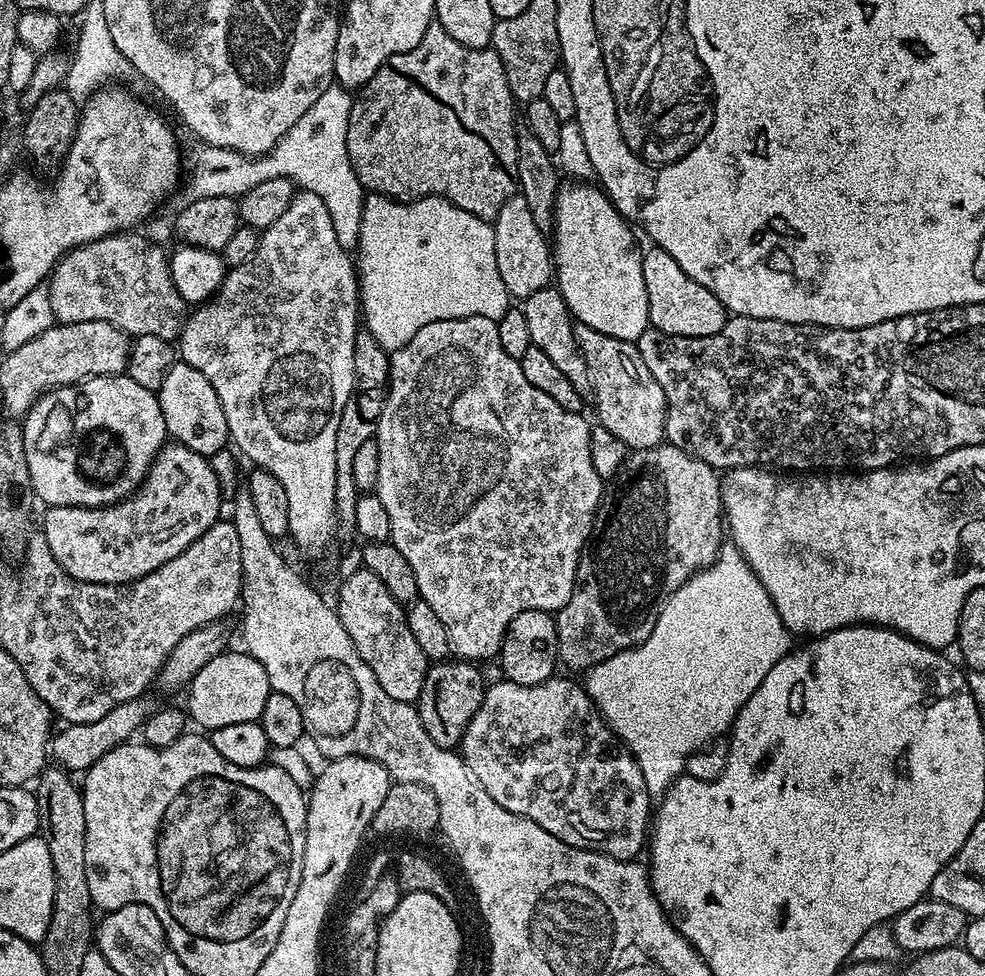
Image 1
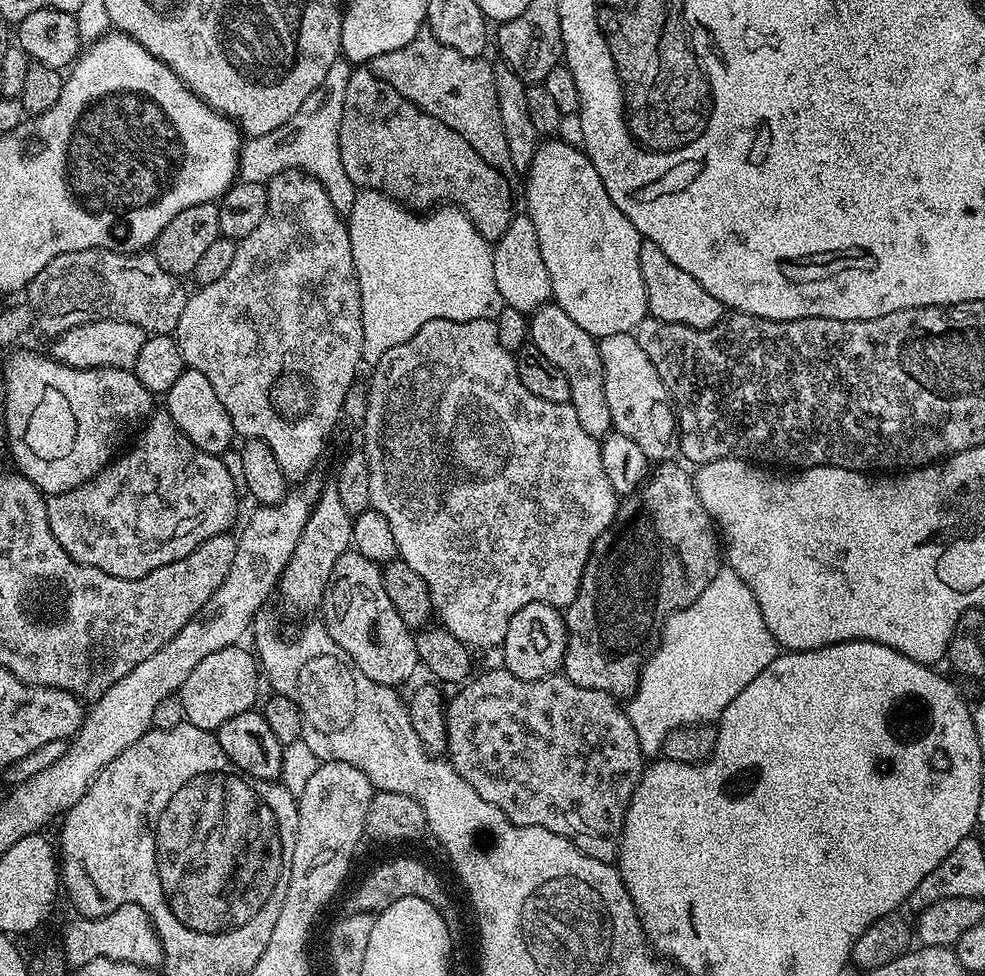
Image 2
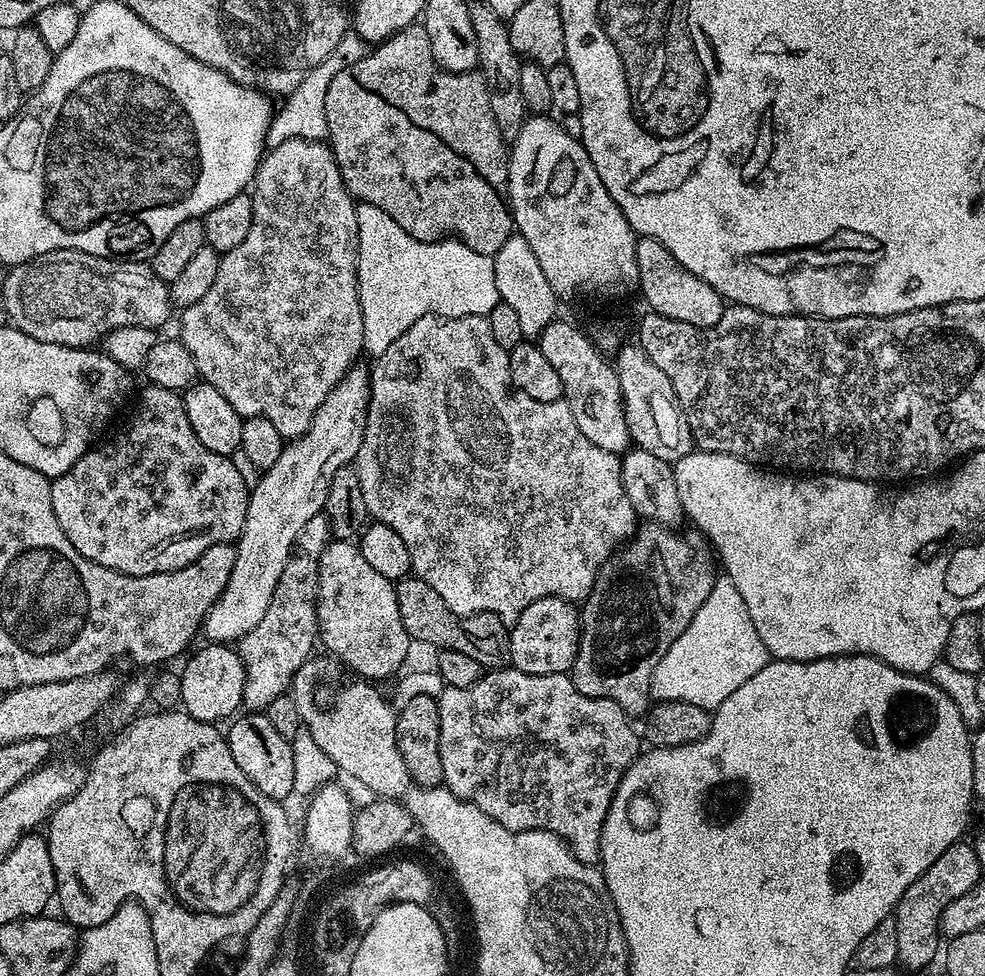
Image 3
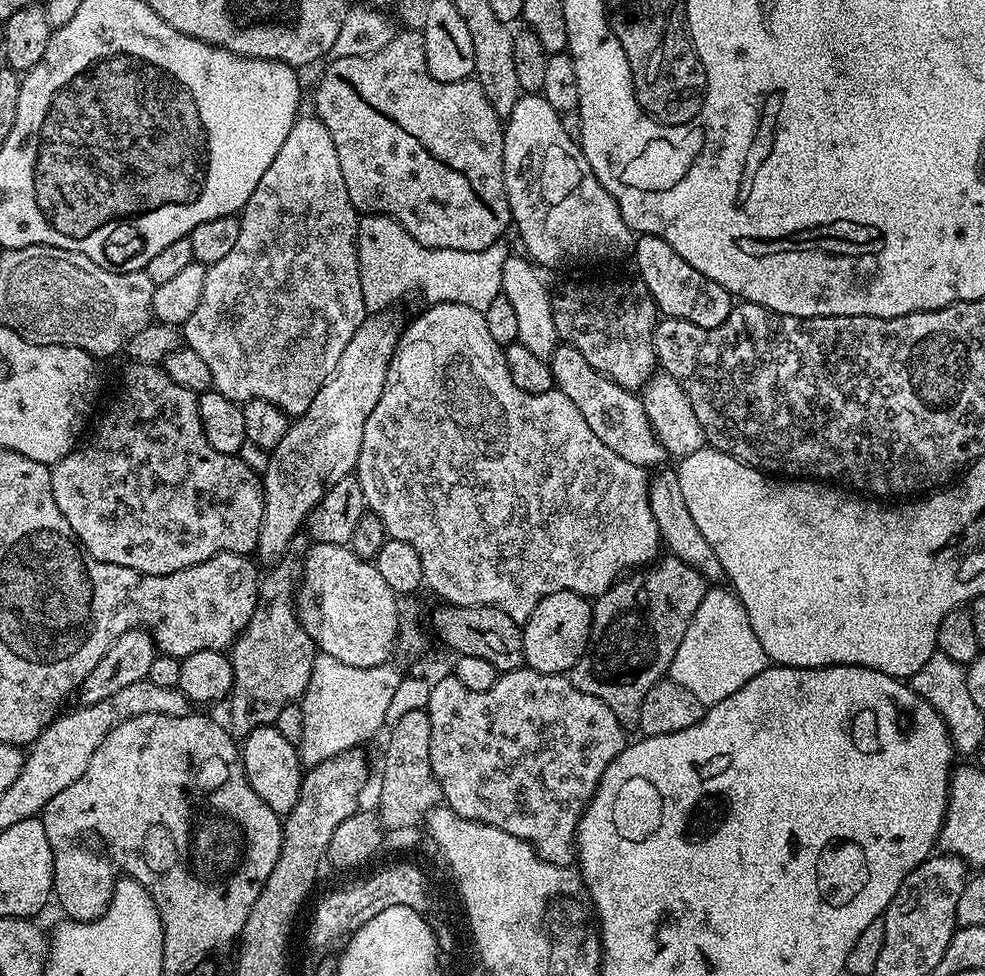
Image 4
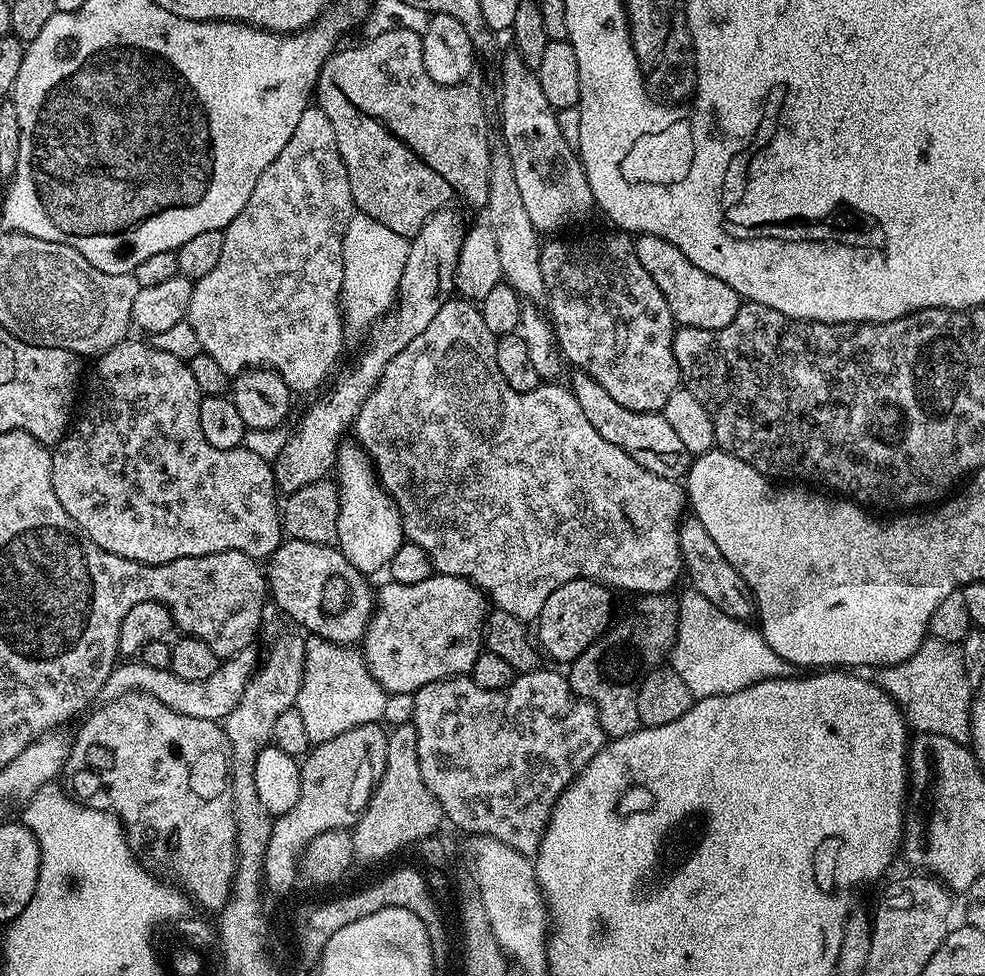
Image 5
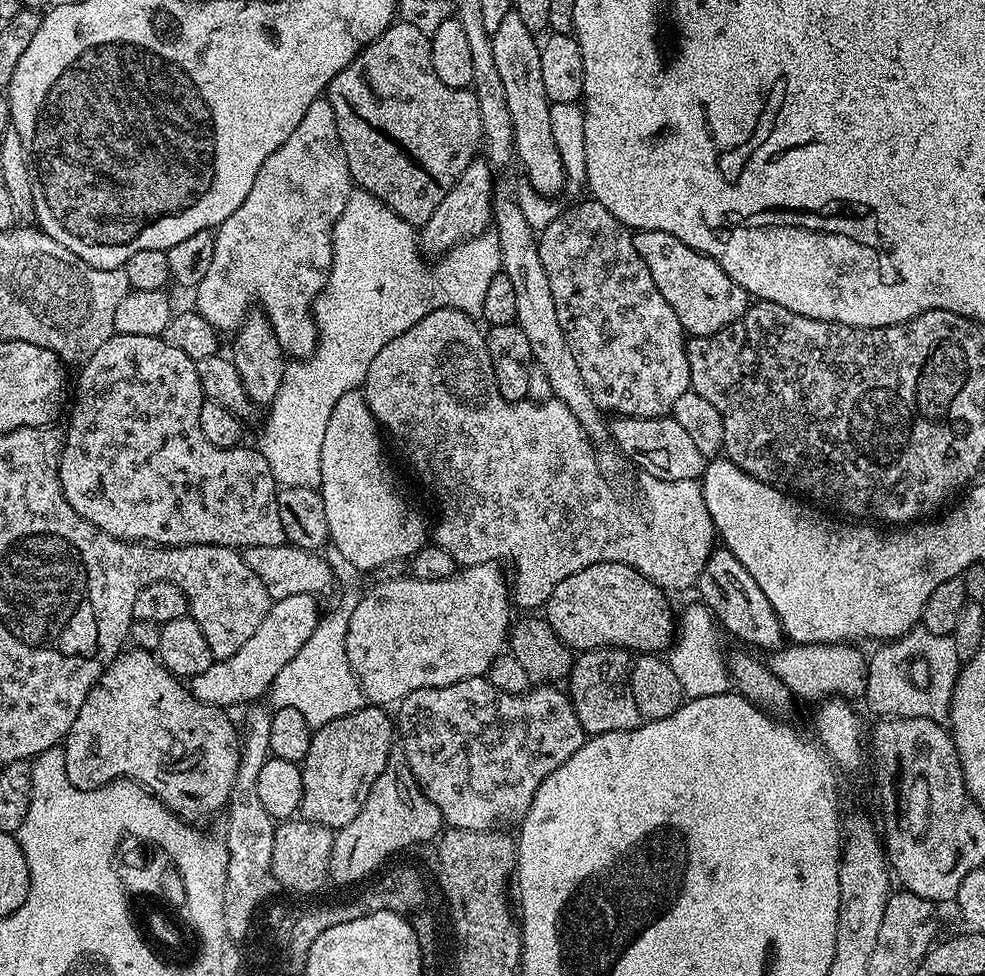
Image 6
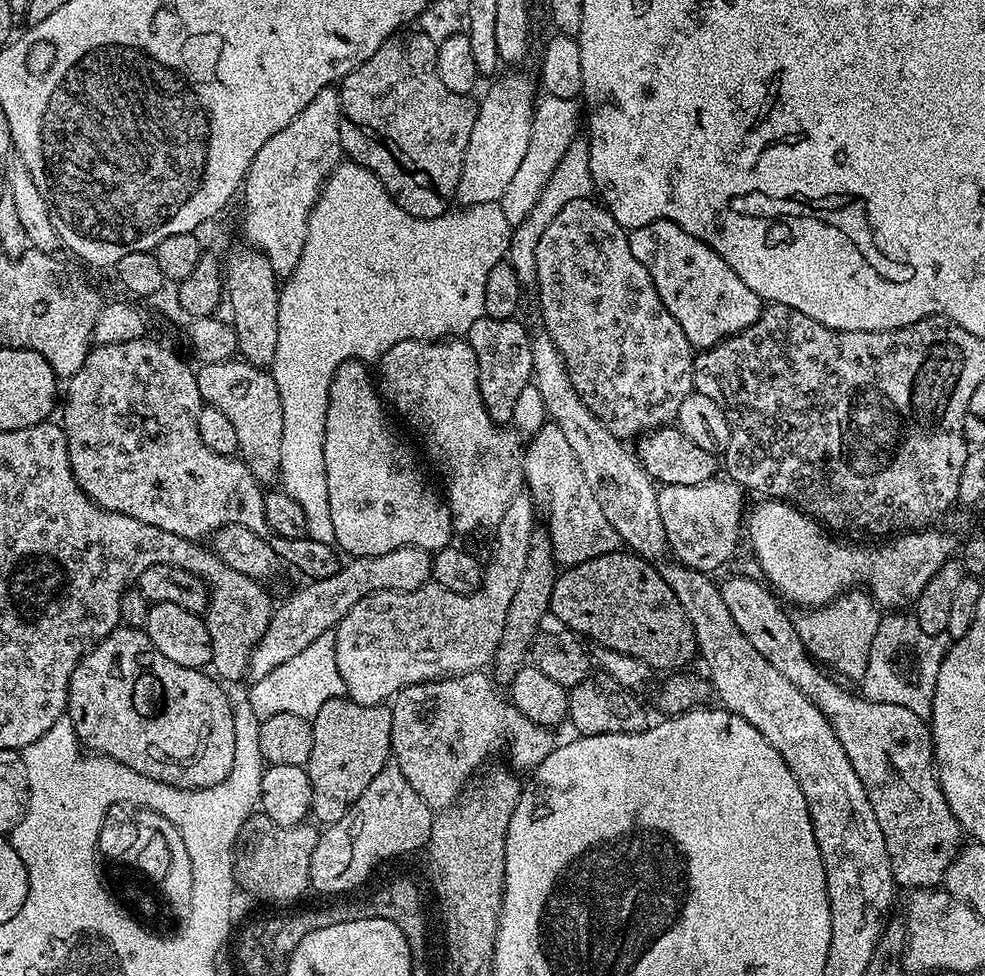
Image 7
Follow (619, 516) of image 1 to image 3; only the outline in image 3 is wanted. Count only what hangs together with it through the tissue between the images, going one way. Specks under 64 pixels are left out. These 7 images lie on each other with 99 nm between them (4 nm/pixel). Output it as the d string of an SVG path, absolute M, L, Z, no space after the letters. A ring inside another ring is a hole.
M644 522L613 552L610 558L606 558L606 562L598 570L596 581L590 590L590 594L584 597L582 607L579 609L580 645L578 646L578 654L576 655L576 661L572 664L570 675L574 686L582 694L593 696L594 698L606 698L610 702L618 702L618 706L622 706L622 710L627 712L629 717L632 718L637 718L636 716L643 717L647 713L653 703L652 679L654 678L654 670L658 666L658 662L662 662L666 650L670 650L672 640L678 638L678 634L682 634L682 630L686 630L686 626L690 626L694 614L698 614L698 606L702 606L702 602L706 602L706 598L710 598L710 590L714 586L718 575L718 564L714 559L713 549L707 539L695 531L692 532L688 532L683 536L680 530L675 527L655 522Z

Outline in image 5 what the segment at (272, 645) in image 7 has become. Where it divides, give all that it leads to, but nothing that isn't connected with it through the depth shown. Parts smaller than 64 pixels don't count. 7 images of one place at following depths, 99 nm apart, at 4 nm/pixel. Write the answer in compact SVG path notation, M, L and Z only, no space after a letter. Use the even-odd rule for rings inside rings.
M250 647L242 650L237 656L227 657L218 666L218 670L214 670L214 674L210 674L210 678L204 678L202 682L186 682L186 678L178 678L178 674L174 674L171 668L155 668L139 662L120 662L113 667L111 674L106 678L99 699L107 702L116 700L127 692L145 692L158 698L162 706L170 706L170 710L186 714L186 718L223 722L230 714L230 710L238 706L242 690L246 690L248 679L258 667L256 651L255 647Z

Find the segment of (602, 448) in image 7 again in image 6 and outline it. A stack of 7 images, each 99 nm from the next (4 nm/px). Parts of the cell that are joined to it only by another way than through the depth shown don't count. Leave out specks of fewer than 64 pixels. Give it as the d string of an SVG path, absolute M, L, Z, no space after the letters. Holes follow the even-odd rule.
M497 191L492 202L491 223L494 225L496 237L500 240L500 267L510 278L514 286L516 301L516 322L530 341L532 358L537 367L546 370L546 378L550 382L553 397L570 406L570 414L578 418L589 439L607 437L608 424L603 420L602 409L596 405L590 390L586 390L586 382L582 382L582 373L578 370L578 362L574 362L574 354L570 354L570 346L566 346L566 334L562 334L562 326L558 322L558 310L554 310L554 294L550 294L550 278L546 278L546 270L542 267L542 258L538 258L538 236L526 222L526 217L519 209L515 195Z

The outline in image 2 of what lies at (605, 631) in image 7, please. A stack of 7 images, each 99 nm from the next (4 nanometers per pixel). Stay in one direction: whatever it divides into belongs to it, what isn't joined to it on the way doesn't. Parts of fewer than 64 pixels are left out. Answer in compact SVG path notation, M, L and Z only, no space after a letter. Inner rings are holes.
M530 602L530 606L522 606L522 610L518 610L518 614L514 614L506 626L502 645L503 667L514 674L514 678L523 680L541 680L557 675L564 662L567 641L568 628L564 624L564 612L546 602Z

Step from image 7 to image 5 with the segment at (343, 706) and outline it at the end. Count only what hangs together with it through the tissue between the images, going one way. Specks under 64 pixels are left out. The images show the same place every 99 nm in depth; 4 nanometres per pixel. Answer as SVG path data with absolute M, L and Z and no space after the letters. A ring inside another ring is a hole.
M379 723L354 726L329 741L317 743L300 764L300 797L286 814L272 821L272 833L266 846L263 880L272 880L272 888L288 888L292 884L292 868L296 868L296 852L318 834L338 832L360 816L372 796L386 766L388 732Z

